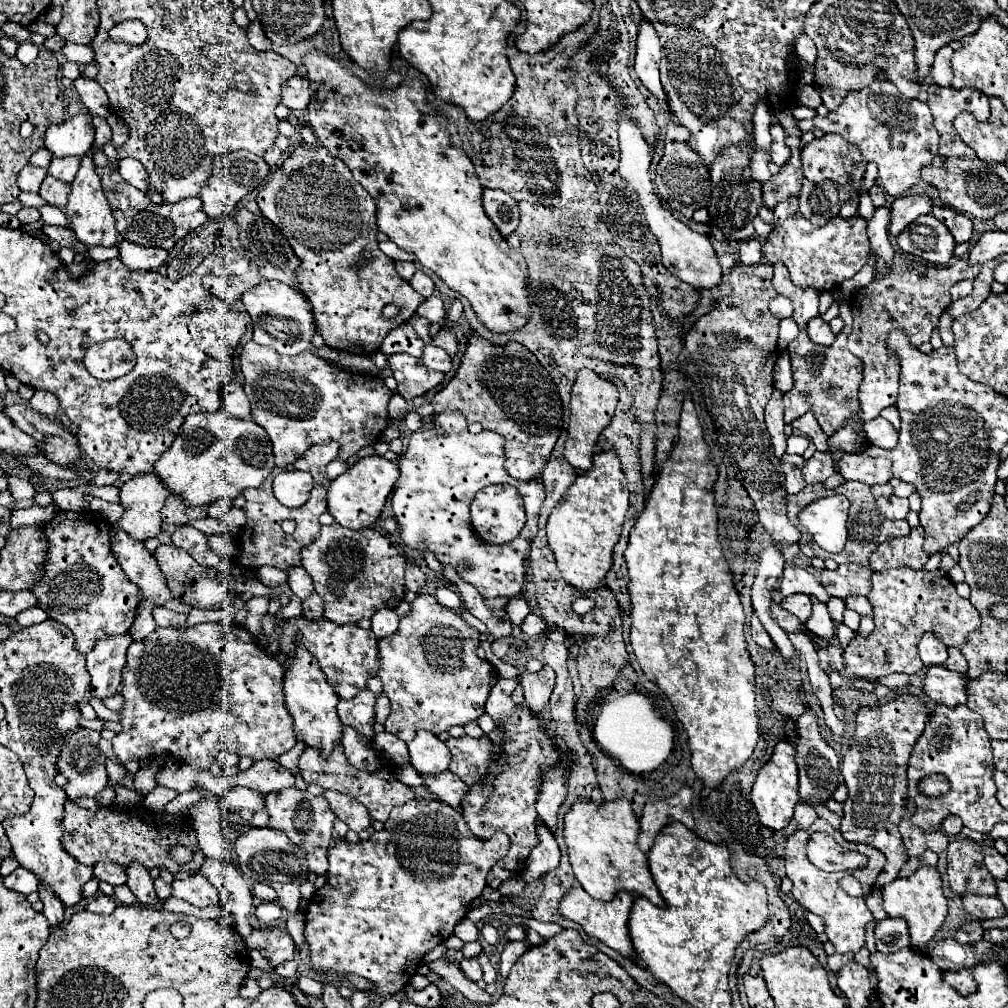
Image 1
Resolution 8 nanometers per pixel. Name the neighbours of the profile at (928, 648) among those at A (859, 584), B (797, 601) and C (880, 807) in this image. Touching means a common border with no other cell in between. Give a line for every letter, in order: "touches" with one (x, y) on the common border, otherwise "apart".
A: apart
B: apart
C: apart

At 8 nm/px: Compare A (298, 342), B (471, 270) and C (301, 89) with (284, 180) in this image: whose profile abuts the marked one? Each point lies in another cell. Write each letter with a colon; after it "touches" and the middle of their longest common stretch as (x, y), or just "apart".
A: touches (310, 307)
B: touches (356, 181)
C: apart

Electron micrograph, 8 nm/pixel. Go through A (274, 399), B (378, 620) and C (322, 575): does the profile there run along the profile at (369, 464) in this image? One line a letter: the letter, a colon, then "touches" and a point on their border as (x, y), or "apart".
A: touches (340, 474)
B: apart
C: touches (350, 528)

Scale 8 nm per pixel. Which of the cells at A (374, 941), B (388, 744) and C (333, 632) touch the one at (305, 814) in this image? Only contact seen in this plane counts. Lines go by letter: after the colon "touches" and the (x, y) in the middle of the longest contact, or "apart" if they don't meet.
A: touches (327, 860)
B: apart
C: apart

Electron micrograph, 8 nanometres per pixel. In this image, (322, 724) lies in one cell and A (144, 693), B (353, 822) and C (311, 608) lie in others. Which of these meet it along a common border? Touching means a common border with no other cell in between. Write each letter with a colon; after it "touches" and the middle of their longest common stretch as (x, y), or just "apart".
A: touches (286, 706)
B: apart
C: apart

